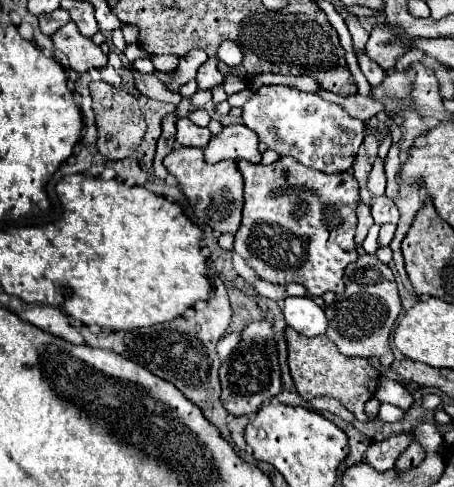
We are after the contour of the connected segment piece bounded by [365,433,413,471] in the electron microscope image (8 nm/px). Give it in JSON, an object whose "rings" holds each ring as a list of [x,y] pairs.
{"rings":[[[409,433],[391,435],[385,441],[373,441],[367,449],[365,463],[369,463],[377,471],[389,471],[395,467],[397,457],[401,455],[401,449],[407,449],[413,437]]]}

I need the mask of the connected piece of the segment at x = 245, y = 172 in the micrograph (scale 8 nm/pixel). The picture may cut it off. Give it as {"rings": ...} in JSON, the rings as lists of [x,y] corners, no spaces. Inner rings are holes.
{"rings":[[[279,157],[271,165],[253,165],[247,161],[237,163],[245,181],[245,205],[243,223],[235,235],[235,253],[265,281],[271,283],[301,283],[311,297],[323,295],[325,291],[343,291],[343,271],[359,255],[355,251],[355,227],[357,227],[357,205],[359,185],[351,173],[325,175],[311,167],[303,167],[297,159]]]}

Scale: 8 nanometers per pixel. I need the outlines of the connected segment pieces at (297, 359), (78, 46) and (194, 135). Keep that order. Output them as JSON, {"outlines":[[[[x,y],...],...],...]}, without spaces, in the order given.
{"outlines":[[[[291,327],[285,329],[285,339],[287,339],[287,363],[289,371],[295,383],[295,389],[303,399],[313,399],[313,397],[335,397],[339,399],[359,421],[369,421],[363,405],[367,399],[375,395],[375,389],[379,385],[379,373],[369,365],[367,359],[347,359],[339,349],[325,337],[303,337]]],[[[73,21],[53,33],[53,43],[69,59],[69,65],[77,73],[85,73],[95,67],[101,69],[107,65],[107,55],[87,37],[83,37]]],[[[185,117],[177,119],[177,135],[175,135],[177,147],[205,147],[209,139],[211,131],[207,127],[199,127]]]]}

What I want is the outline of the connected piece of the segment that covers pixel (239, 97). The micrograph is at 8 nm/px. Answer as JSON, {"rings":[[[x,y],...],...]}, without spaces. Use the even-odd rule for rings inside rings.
{"rings":[[[248,87],[243,91],[228,96],[227,101],[231,107],[242,107],[247,102],[247,99],[253,94]]]}

